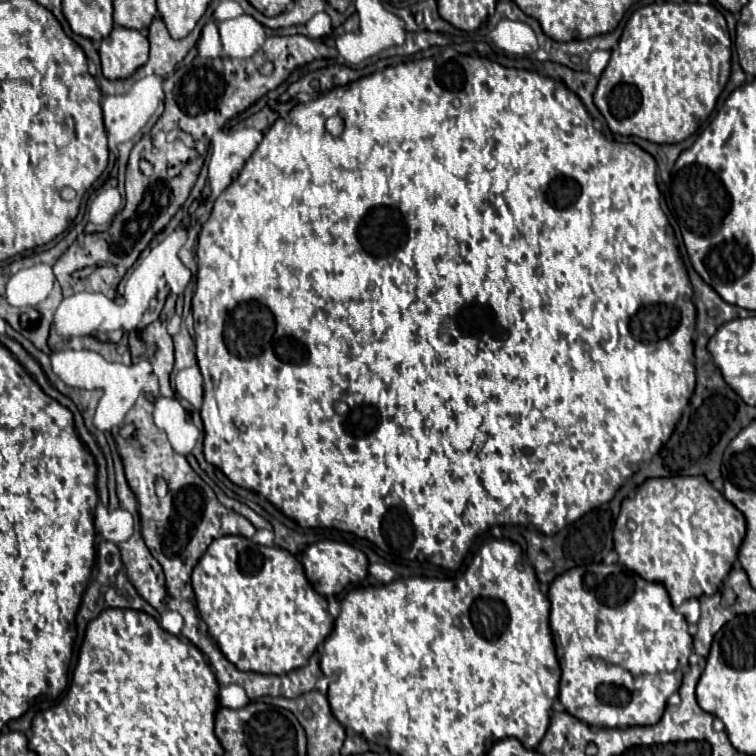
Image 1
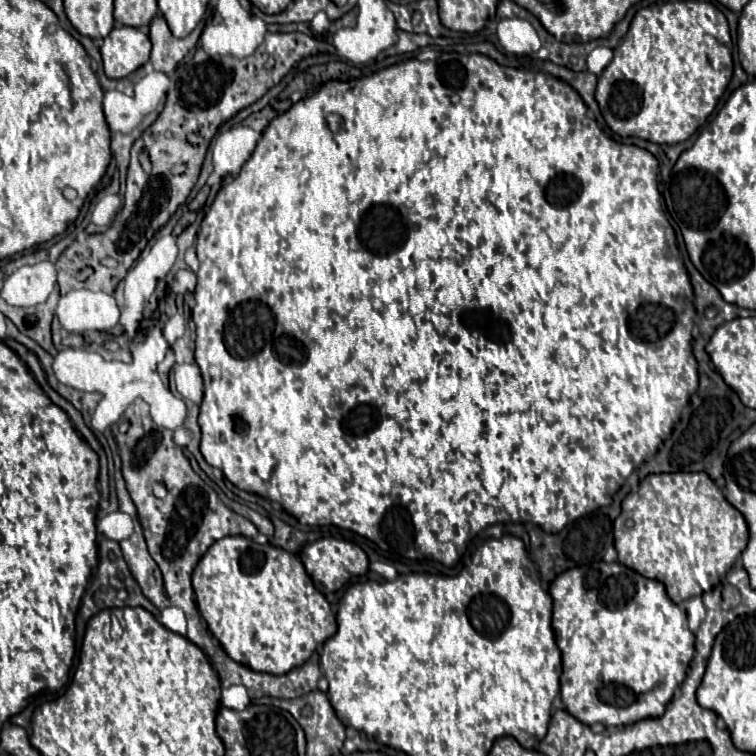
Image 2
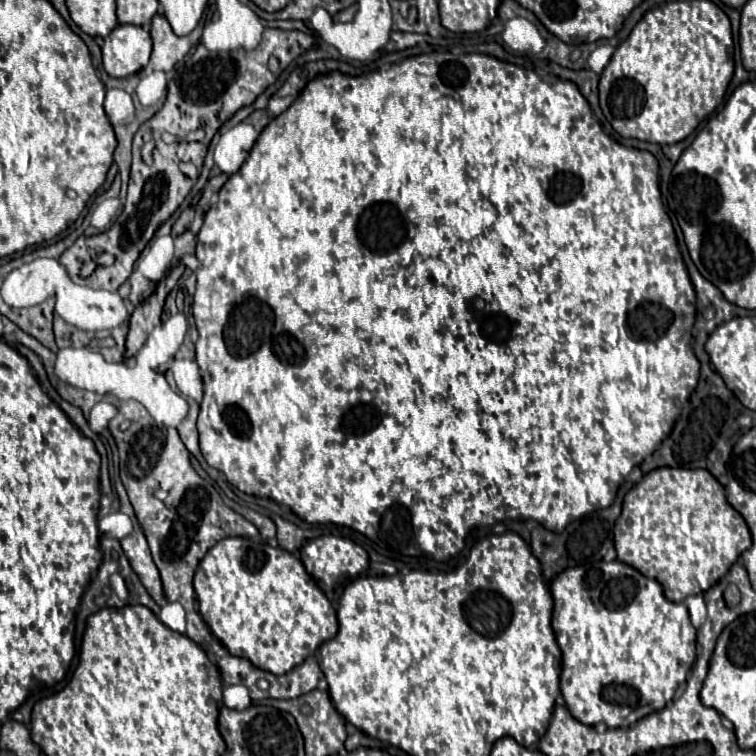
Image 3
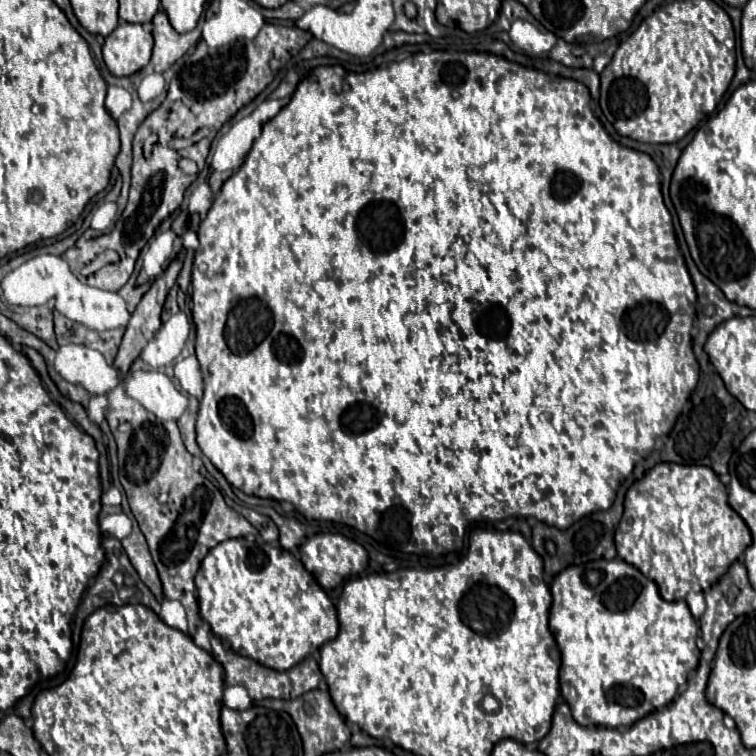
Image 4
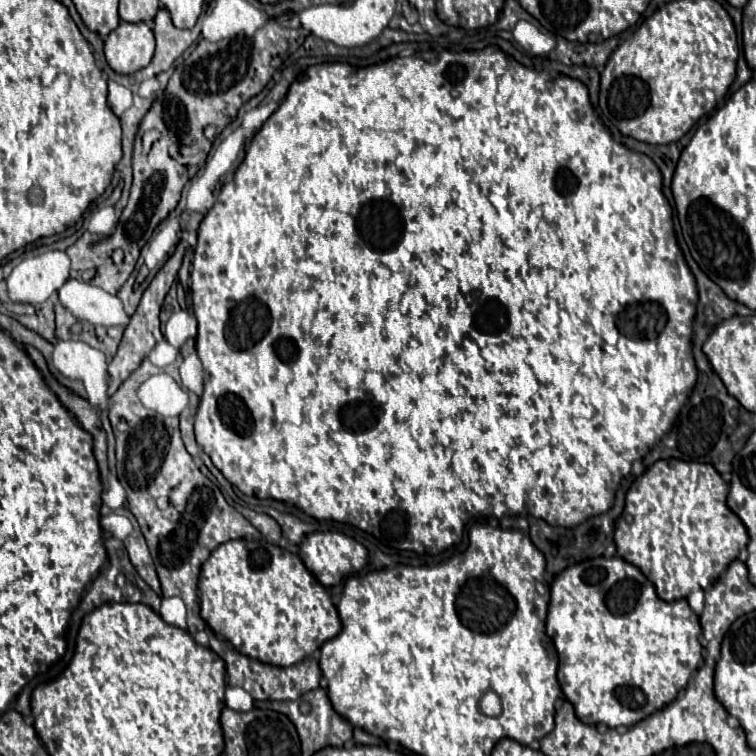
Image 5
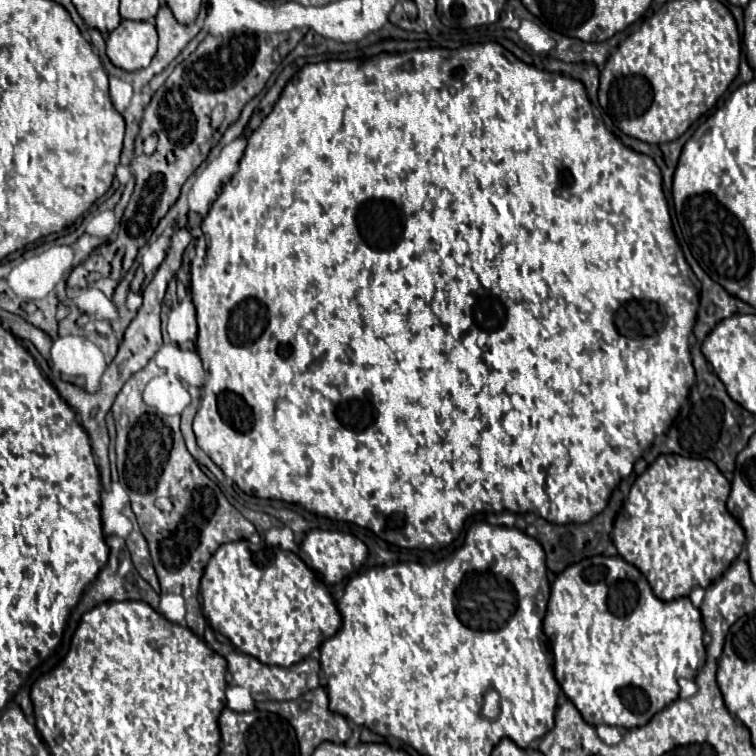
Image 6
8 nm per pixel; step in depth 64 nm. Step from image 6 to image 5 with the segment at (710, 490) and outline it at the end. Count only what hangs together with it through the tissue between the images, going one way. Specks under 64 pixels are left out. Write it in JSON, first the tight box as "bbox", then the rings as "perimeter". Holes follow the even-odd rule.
{"bbox":[614,460,748,602],"perimeter":[[[684,460],[654,462],[640,478],[634,480],[626,494],[626,506],[614,530],[618,556],[640,568],[644,576],[648,576],[648,580],[656,586],[656,592],[662,600],[670,602],[686,598],[696,584],[704,588],[704,584],[718,580],[718,576],[732,560],[738,558],[738,552],[748,544],[748,532],[742,520],[726,506],[726,496],[728,484],[712,464]]]}

